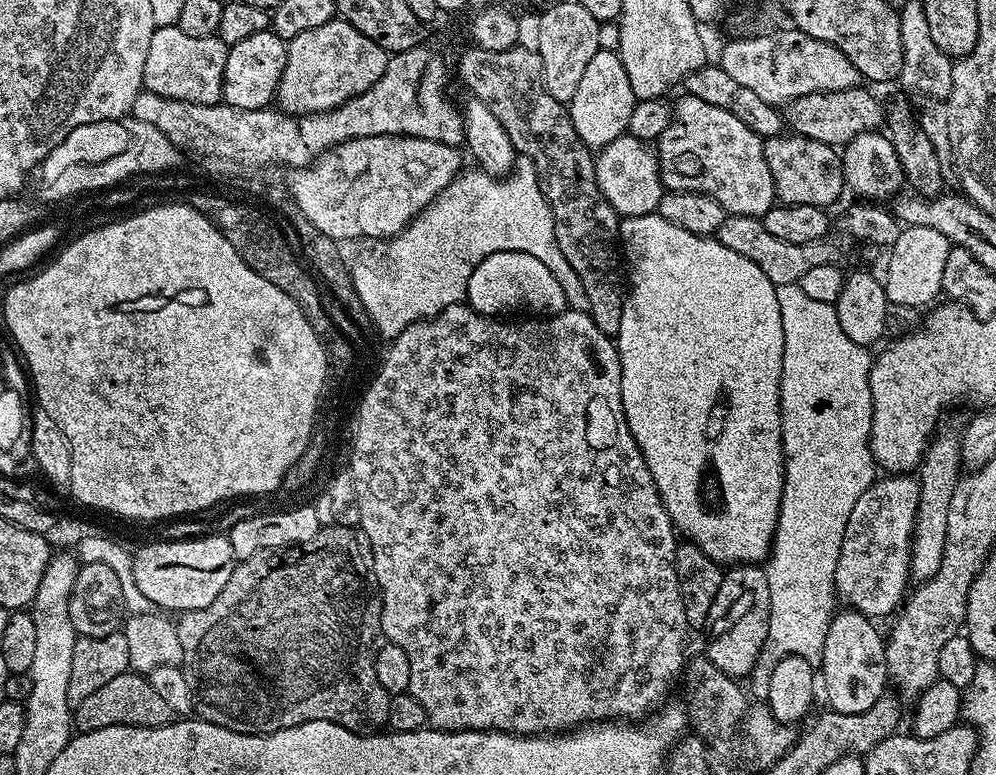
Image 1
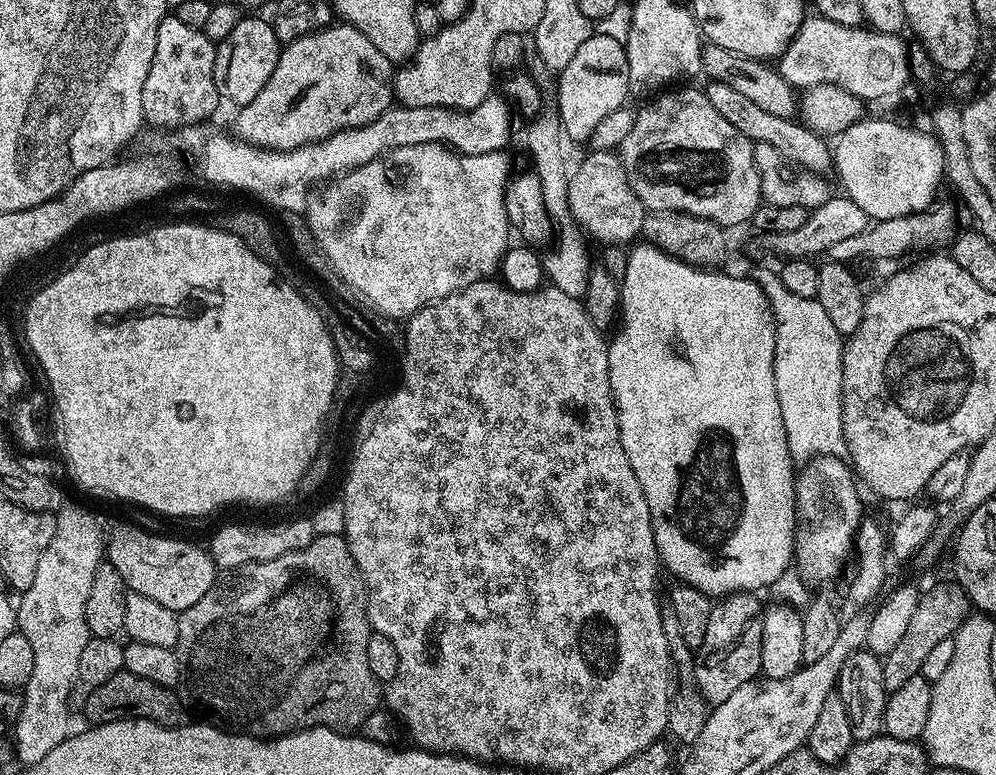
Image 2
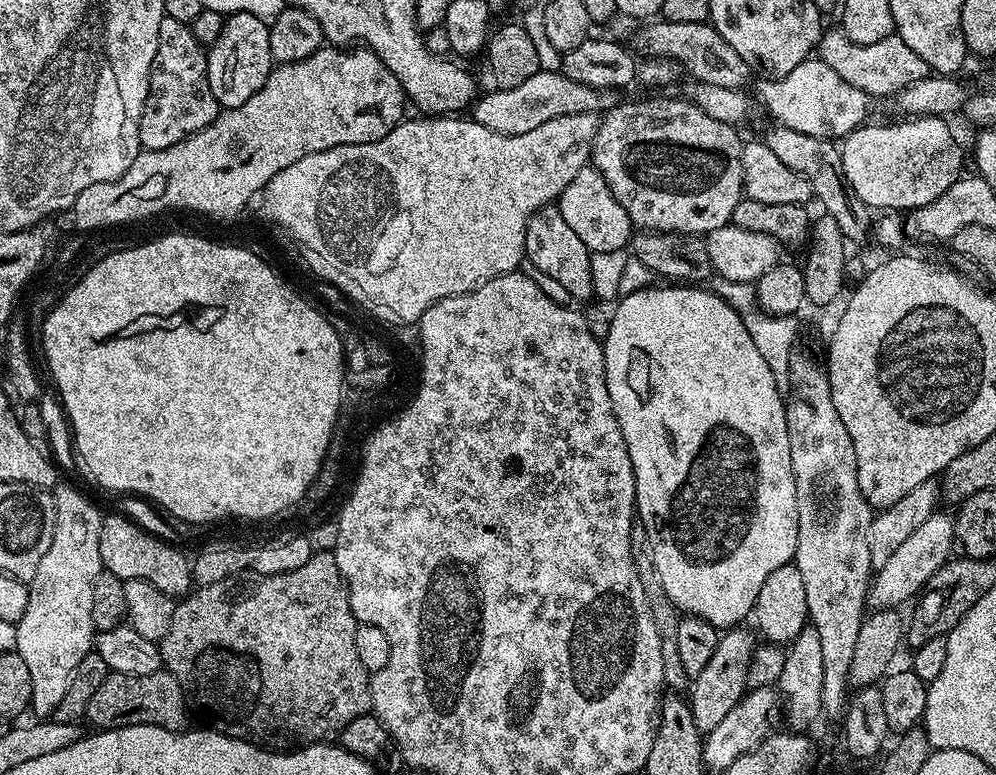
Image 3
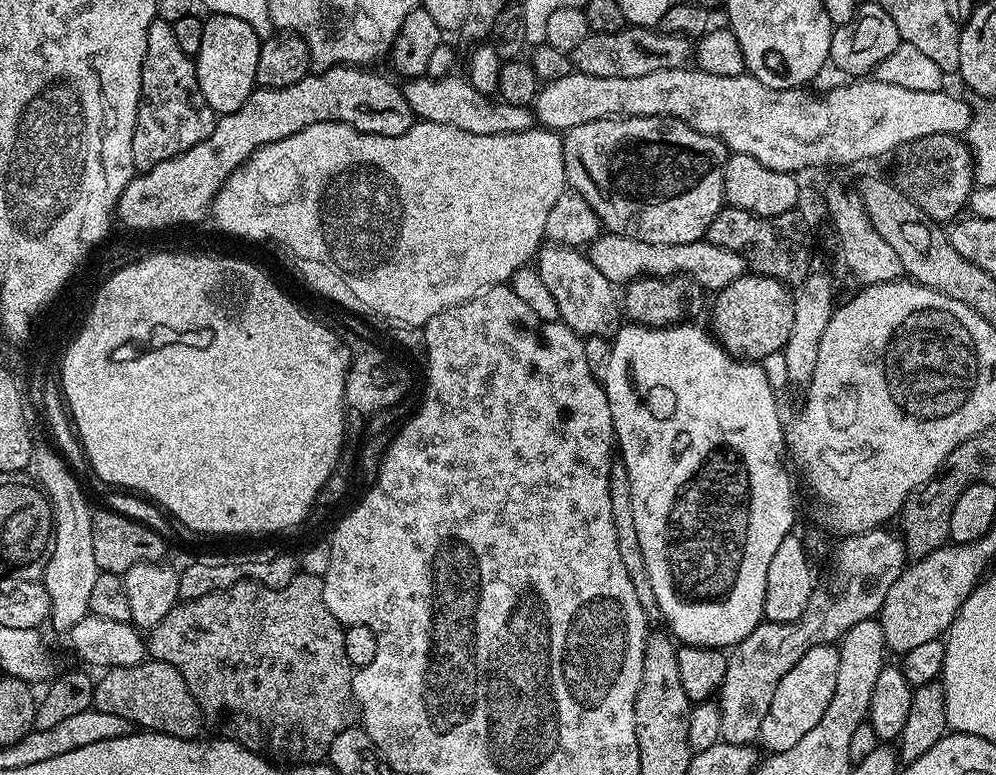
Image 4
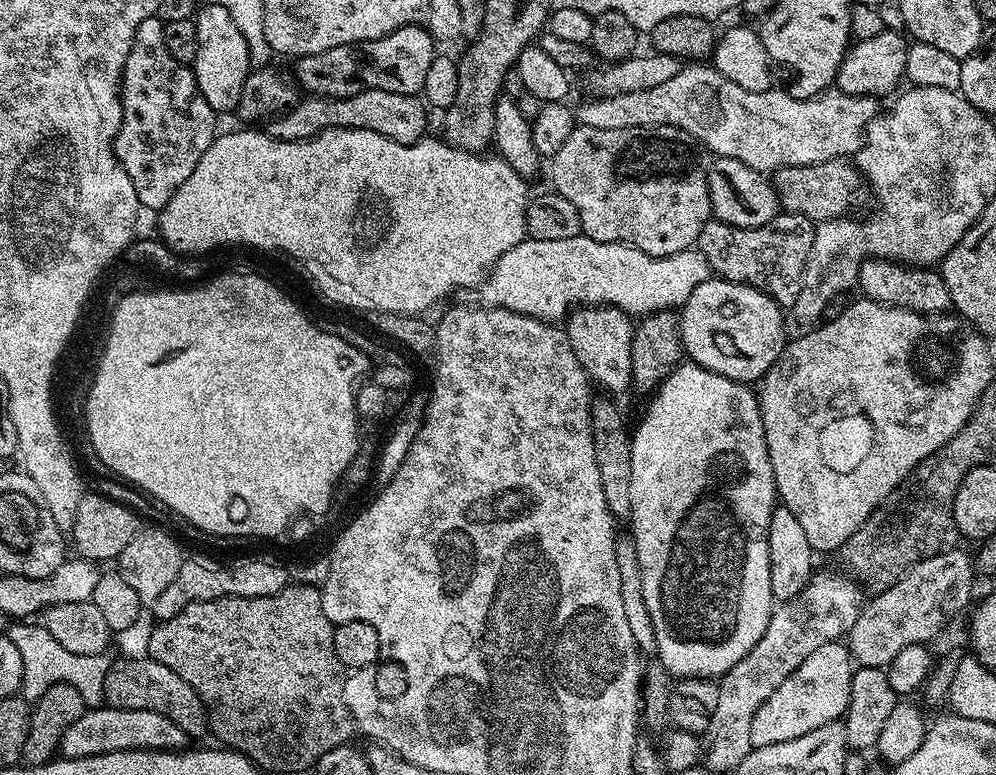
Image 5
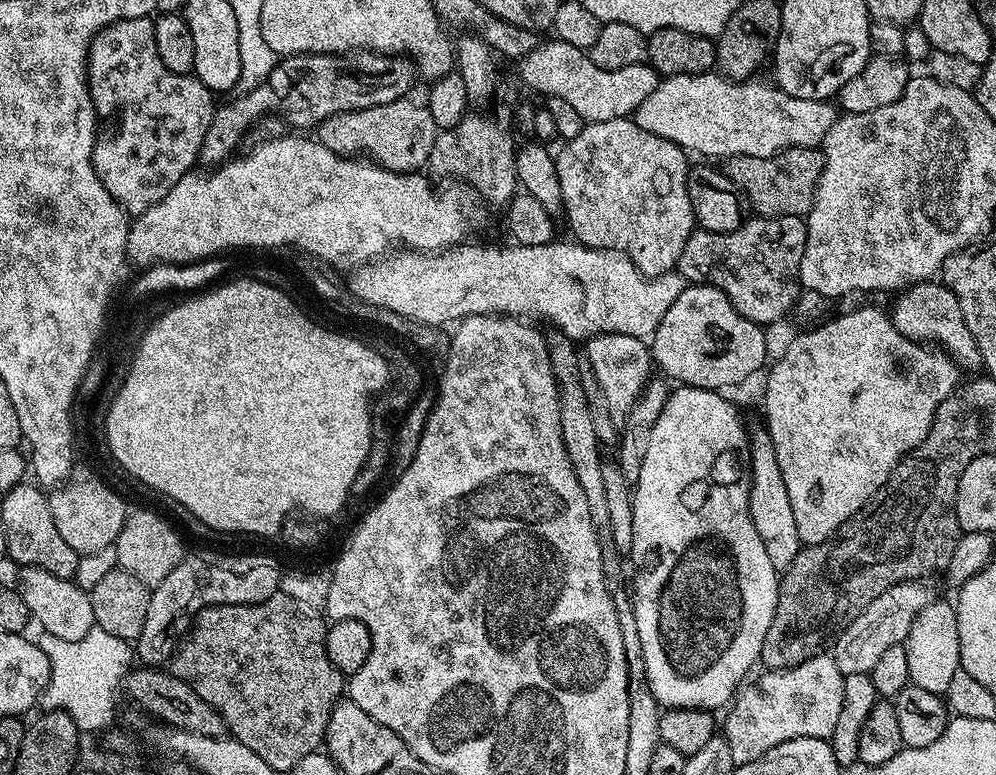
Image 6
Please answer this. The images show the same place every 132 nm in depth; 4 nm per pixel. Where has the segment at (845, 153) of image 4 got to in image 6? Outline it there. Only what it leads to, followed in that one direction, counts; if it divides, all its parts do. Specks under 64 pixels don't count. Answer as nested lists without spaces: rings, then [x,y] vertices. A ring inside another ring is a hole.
[[[716,70],[702,74],[665,76],[659,81],[657,89],[638,106],[634,119],[638,126],[642,126],[642,130],[650,130],[650,134],[658,134],[658,138],[666,138],[689,153],[697,152],[700,158],[766,158],[783,152],[785,148],[820,148],[823,145],[826,134],[830,126],[834,126],[838,115],[837,109],[831,108],[831,103],[810,98],[794,98],[783,92],[779,86],[767,88],[764,84],[756,83],[730,80]]]

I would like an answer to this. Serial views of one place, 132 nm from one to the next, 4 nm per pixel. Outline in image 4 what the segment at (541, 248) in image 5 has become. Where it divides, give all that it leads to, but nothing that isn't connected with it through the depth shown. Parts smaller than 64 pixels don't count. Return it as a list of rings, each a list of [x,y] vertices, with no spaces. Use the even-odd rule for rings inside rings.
[[[613,232],[601,234],[598,239],[587,245],[586,255],[610,282],[617,286],[627,286],[642,276],[691,276],[709,293],[720,292],[730,282],[746,275],[744,259],[734,250],[722,250],[722,246],[714,246],[708,239],[698,242],[678,242],[677,244],[655,244],[654,242],[638,242],[638,238],[626,238]]]

